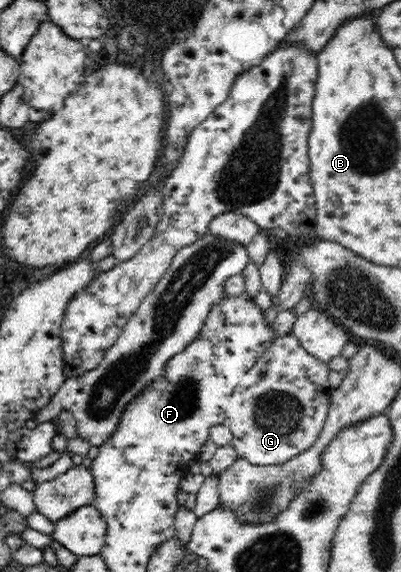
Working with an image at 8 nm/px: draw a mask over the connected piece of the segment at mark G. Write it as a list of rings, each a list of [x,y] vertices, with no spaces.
[[[292,333],[276,337],[252,366],[252,370],[241,378],[231,397],[225,424],[233,434],[230,444],[234,447],[238,459],[247,460],[254,466],[277,465],[288,462],[309,449],[324,428],[333,389],[326,362],[310,356]]]

